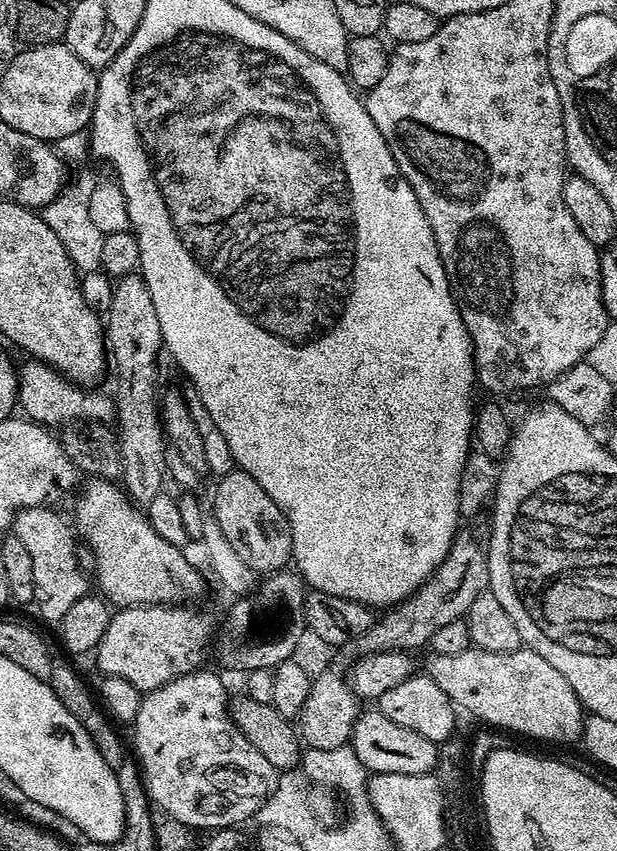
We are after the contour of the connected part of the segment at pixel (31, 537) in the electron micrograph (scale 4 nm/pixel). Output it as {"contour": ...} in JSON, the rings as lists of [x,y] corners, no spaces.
{"contour":[[[52,506],[21,508],[11,526],[18,542],[26,545],[26,551],[34,562],[34,586],[38,604],[40,600],[40,616],[52,622],[59,622],[66,610],[70,610],[70,606],[78,602],[78,598],[87,596],[90,592],[88,580],[80,569],[80,560],[76,557],[77,537],[74,535],[73,525],[69,521],[67,524],[56,510]]]}

